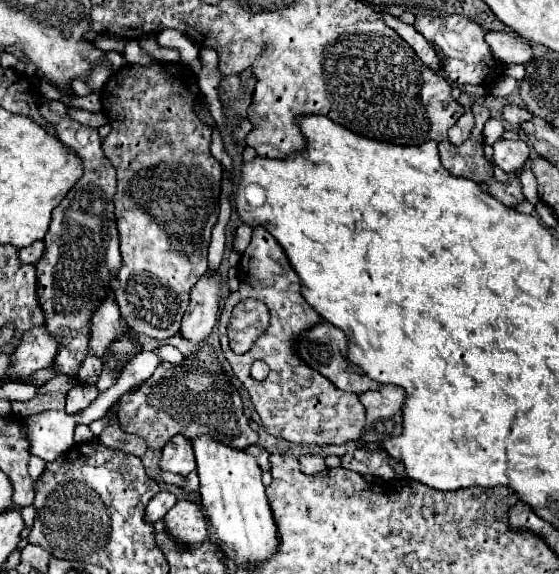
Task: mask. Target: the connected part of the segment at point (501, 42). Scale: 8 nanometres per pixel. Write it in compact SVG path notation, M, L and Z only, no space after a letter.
M490 31L486 33L486 41L494 53L496 59L500 59L502 63L520 63L526 65L534 59L534 51L532 47L508 33L498 33L498 31Z

